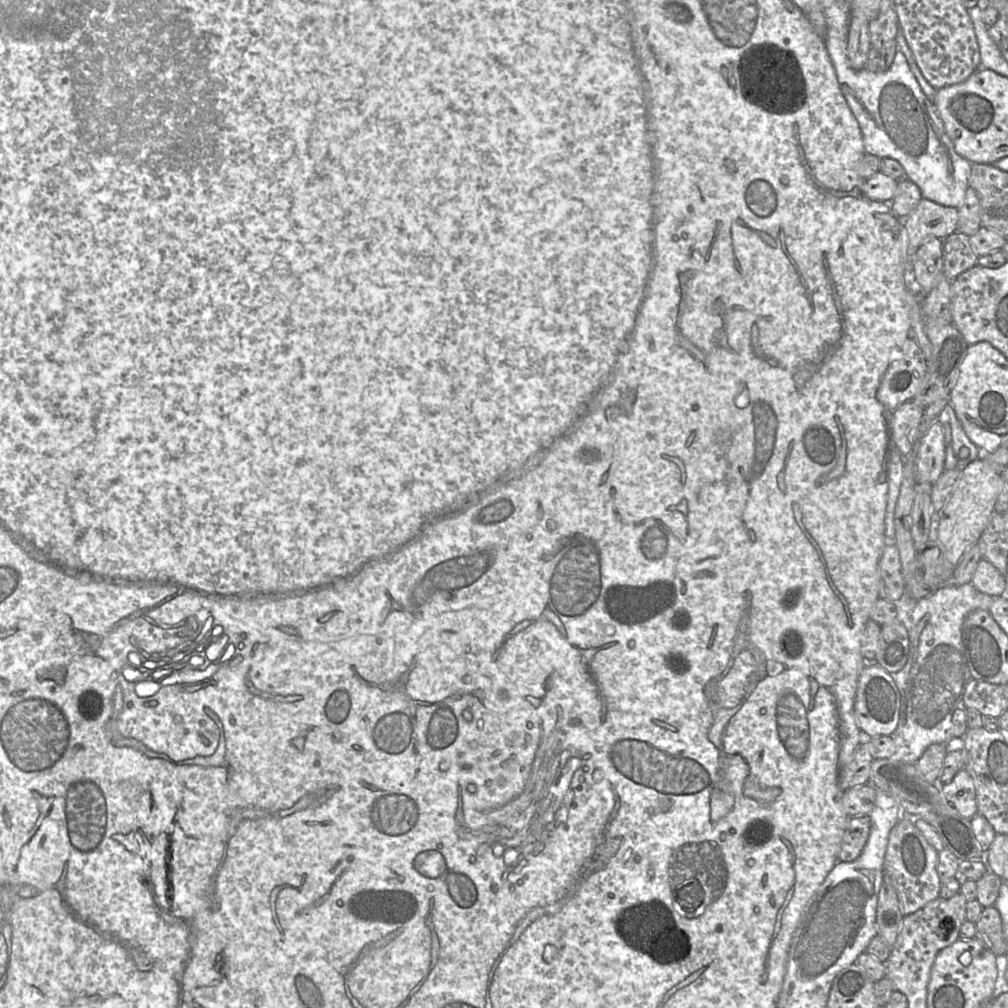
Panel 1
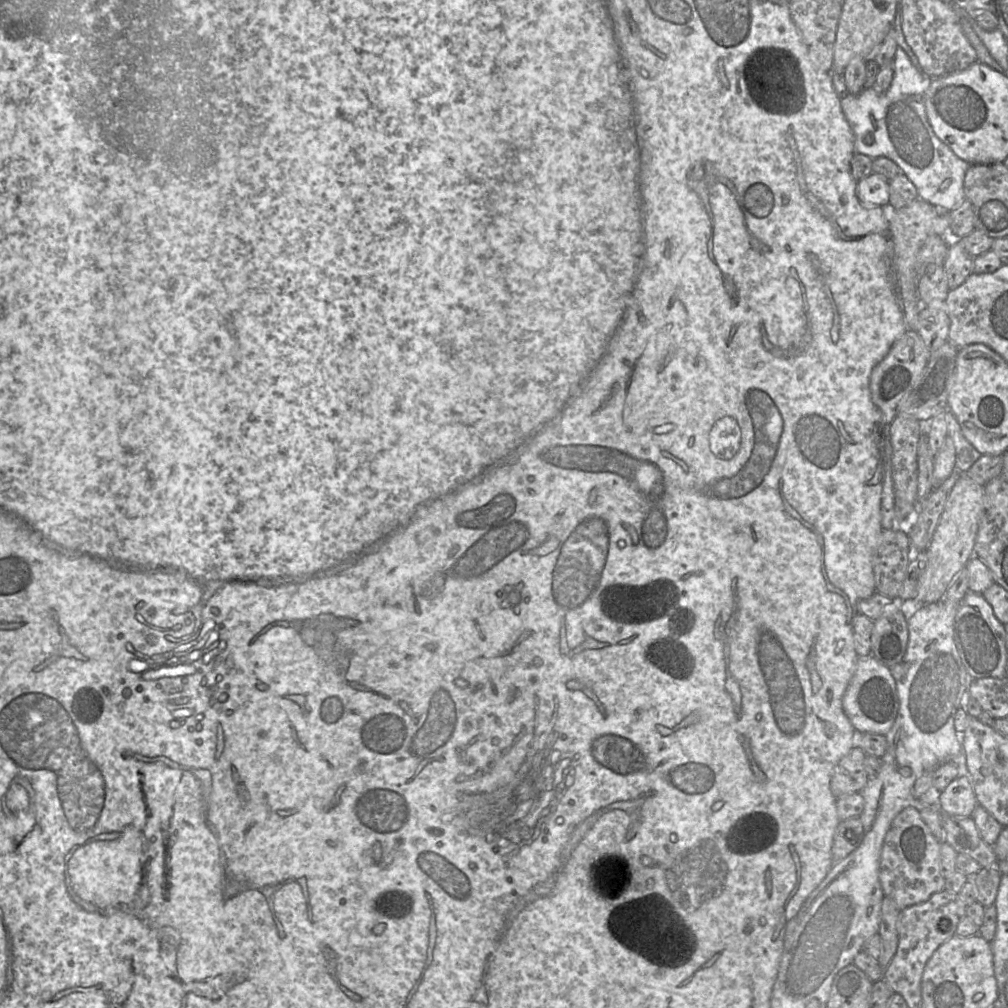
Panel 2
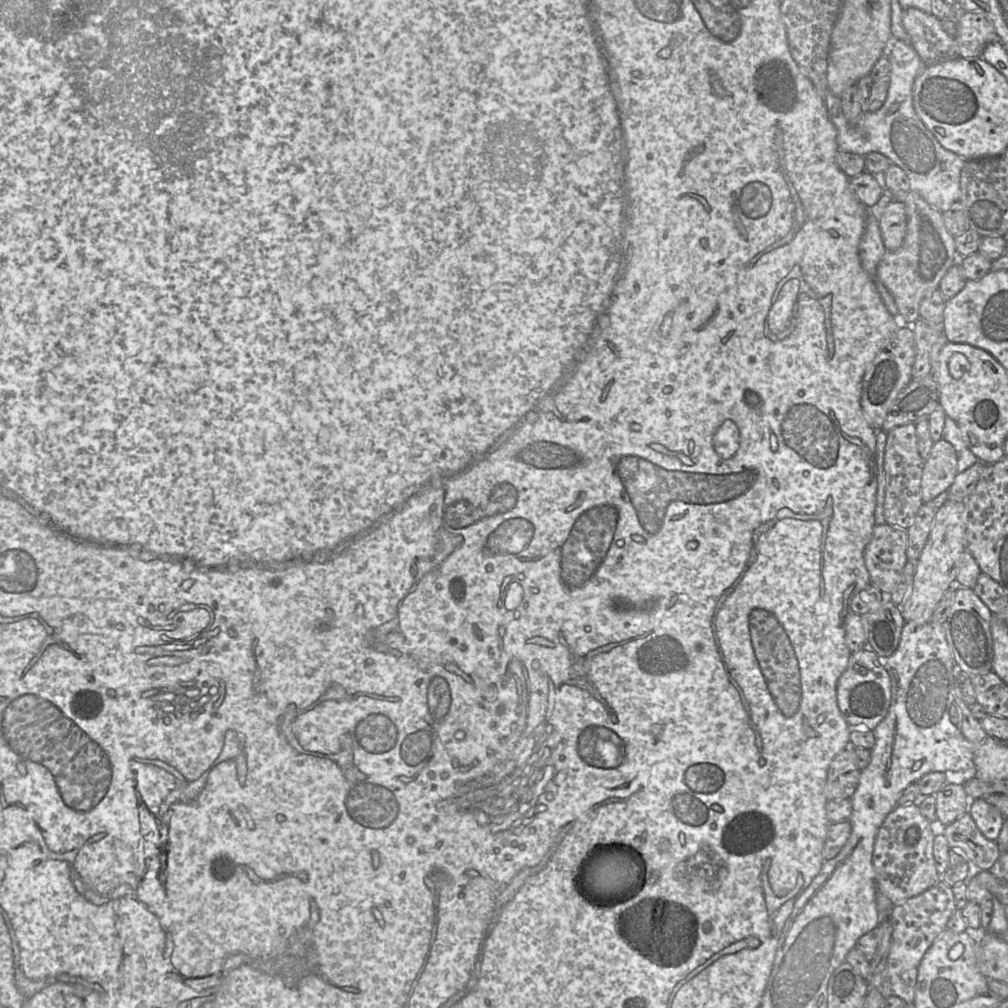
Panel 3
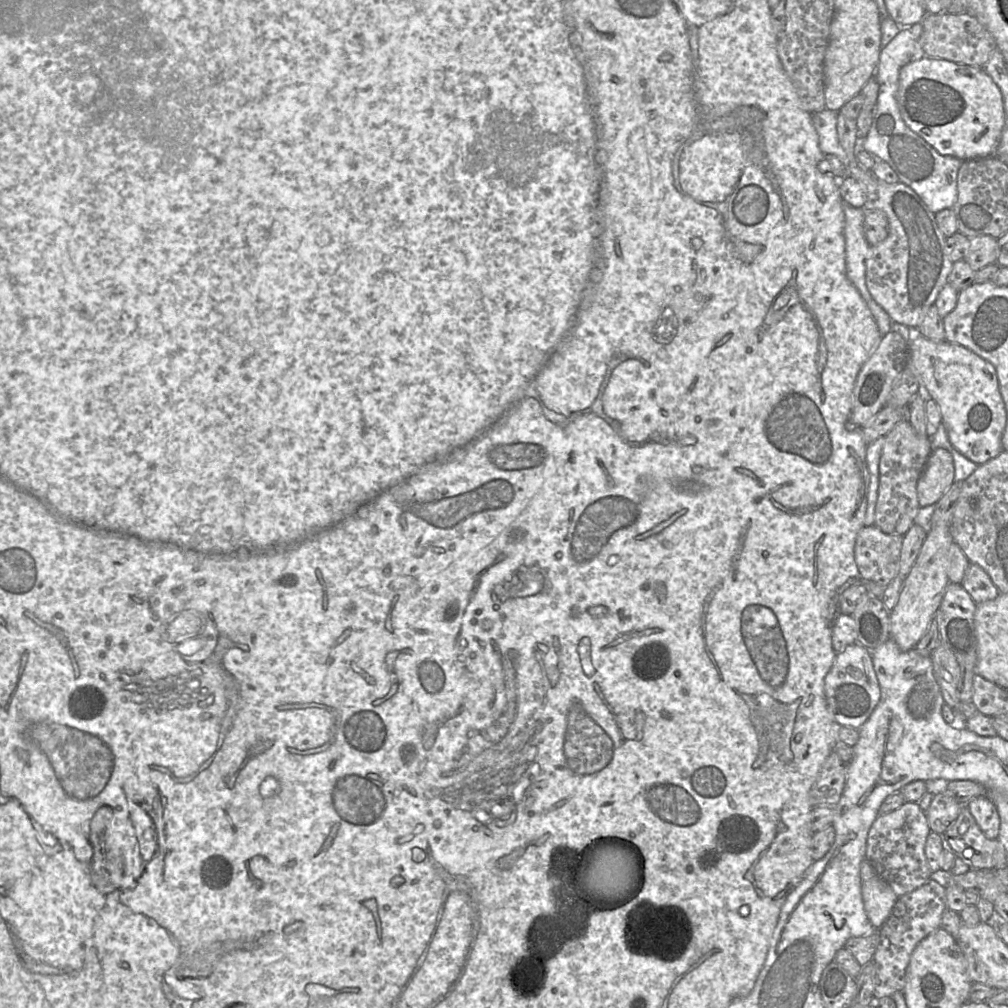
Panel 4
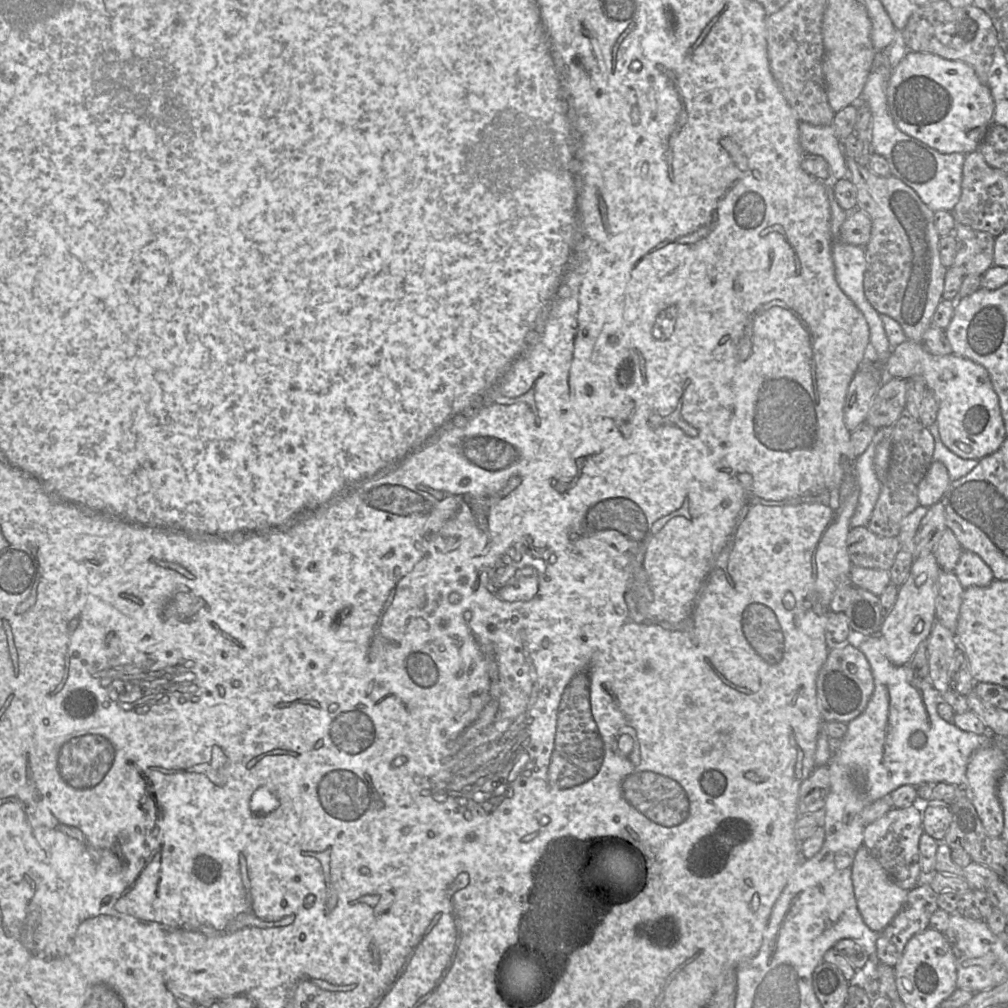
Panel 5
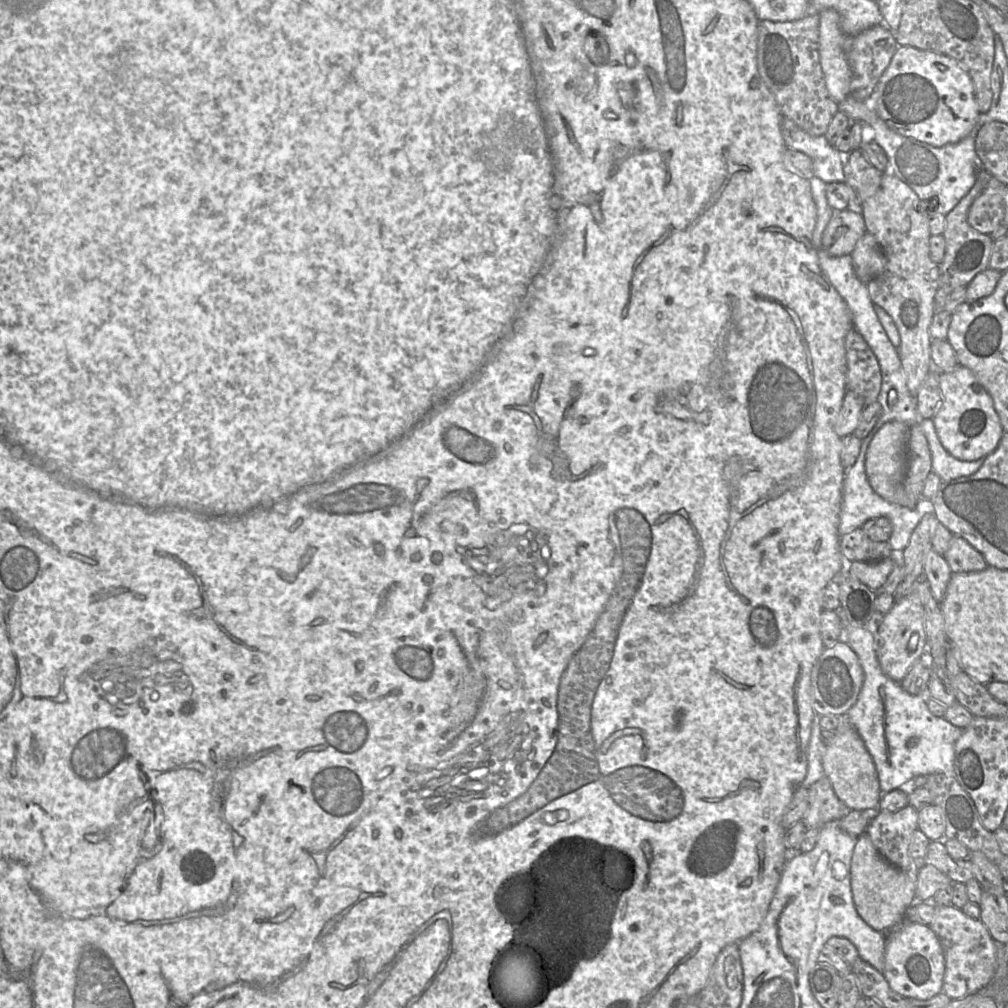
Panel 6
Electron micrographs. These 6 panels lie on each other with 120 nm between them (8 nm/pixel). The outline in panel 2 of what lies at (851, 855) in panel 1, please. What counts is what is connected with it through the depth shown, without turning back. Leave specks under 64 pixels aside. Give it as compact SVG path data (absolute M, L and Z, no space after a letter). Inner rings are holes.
M859 817L841 820L834 833L833 861L840 861L852 853L860 845L863 836L864 829Z

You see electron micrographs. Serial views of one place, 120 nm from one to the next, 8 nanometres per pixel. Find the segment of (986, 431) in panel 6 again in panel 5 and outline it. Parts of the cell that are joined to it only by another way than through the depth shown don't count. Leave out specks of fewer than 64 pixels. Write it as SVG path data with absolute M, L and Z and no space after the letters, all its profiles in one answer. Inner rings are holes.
M909 339L891 349L882 365L889 377L923 379L938 401L936 423L940 439L958 457L980 460L994 453L1003 443L1006 433L999 399L982 365L955 354L931 354L923 343Z

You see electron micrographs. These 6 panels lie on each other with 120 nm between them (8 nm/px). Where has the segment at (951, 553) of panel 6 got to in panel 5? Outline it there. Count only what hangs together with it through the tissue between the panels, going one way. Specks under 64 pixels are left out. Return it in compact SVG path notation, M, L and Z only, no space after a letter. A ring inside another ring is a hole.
M968 550L962 551L953 572L963 589L972 586L986 587L994 581L993 572L989 566L979 555Z

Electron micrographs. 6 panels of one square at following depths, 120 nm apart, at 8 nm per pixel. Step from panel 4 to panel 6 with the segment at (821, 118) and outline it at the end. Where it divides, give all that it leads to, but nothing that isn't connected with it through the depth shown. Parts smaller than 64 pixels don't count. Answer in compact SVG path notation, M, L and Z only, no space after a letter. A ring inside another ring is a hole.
M786 116L781 119L781 133L785 145L788 148L803 152L809 156L813 164L813 175L827 183L845 182L844 176L844 155L835 147L830 145L824 135L812 136L800 129L792 120Z

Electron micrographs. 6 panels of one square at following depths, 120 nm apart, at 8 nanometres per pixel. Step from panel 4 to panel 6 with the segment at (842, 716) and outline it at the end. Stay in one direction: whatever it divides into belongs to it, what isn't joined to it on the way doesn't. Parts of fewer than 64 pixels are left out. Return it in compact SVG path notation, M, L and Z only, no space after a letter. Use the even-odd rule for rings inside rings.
M838 642L831 648L824 648L815 661L811 673L811 704L819 716L844 716L852 708L861 692L864 673L856 653L848 643Z

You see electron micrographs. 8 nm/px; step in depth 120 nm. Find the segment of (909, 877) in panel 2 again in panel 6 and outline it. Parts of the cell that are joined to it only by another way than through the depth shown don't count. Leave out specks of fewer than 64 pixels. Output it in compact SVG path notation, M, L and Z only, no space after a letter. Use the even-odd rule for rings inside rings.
M907 805L897 812L874 812L865 831L879 854L895 867L909 875L915 875L915 883L918 870L909 855L909 844L916 829L918 829L918 811Z

